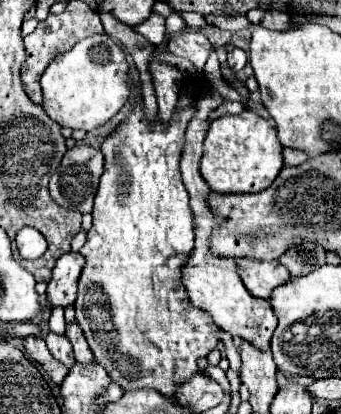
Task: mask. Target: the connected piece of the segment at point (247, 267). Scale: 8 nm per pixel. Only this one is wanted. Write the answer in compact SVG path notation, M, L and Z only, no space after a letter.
M240 259L236 265L244 287L250 291L250 295L260 299L270 299L270 293L290 279L290 273L280 261Z

